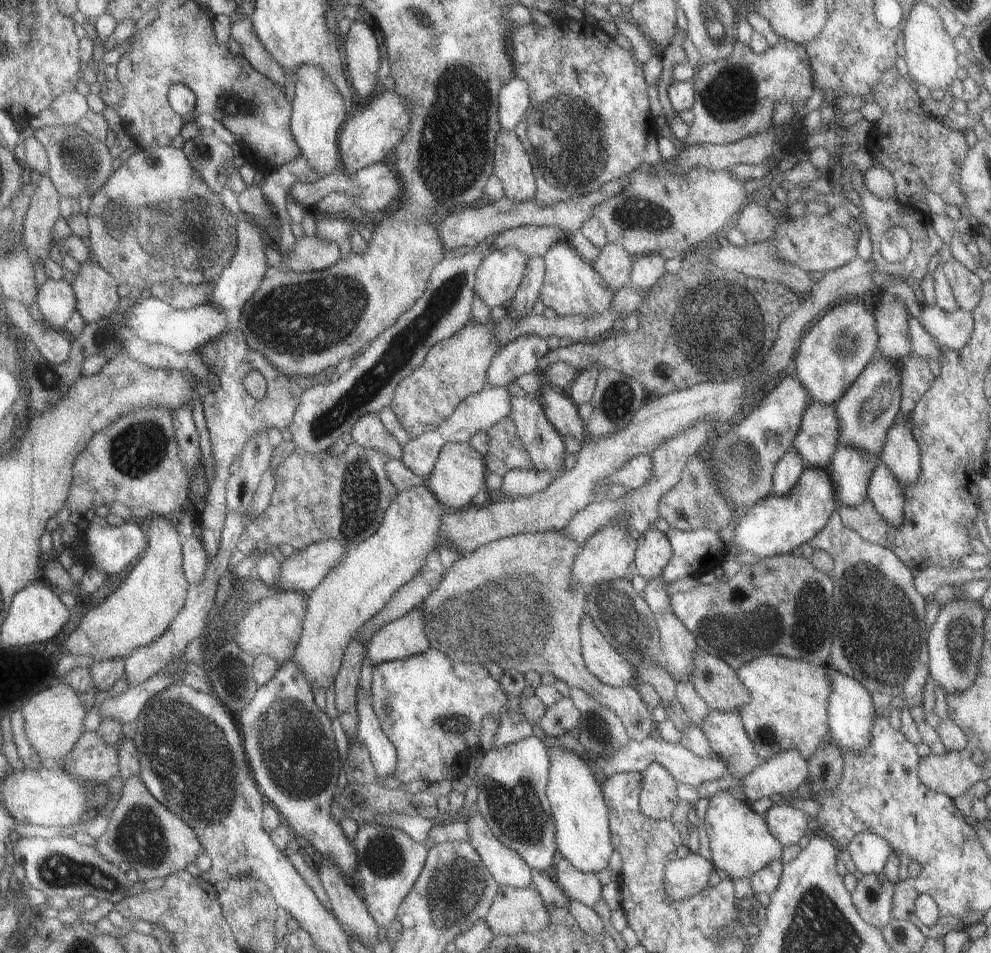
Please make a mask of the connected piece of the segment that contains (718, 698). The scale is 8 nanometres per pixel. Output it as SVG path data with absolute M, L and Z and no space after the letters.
M697 650L694 656L694 672L689 682L710 711L737 711L750 700L737 672L724 660L702 650Z

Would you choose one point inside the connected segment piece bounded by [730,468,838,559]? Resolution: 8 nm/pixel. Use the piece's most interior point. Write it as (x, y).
(780, 524)

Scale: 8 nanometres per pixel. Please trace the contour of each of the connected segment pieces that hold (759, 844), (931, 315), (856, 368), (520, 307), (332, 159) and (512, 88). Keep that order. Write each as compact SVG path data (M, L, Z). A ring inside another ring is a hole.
M724 790L710 798L710 806L703 820L710 838L711 862L715 869L724 870L730 880L748 878L770 862L782 861L783 845L778 842L764 821L764 816L752 810L746 801L738 800L732 792Z
M921 304L918 322L932 336L940 349L962 350L968 343L974 327L973 314L960 308L942 312L940 308Z
M842 300L802 334L793 357L795 377L806 388L811 403L832 406L875 358L876 346L873 313L861 301Z
M528 256L528 265L528 271L525 272L520 290L514 296L514 304L508 311L510 320L514 322L530 314L532 306L537 302L540 288L542 288L545 274L544 256Z
M302 66L296 71L297 89L293 100L292 132L302 150L302 157L310 162L318 174L327 176L336 171L341 154L341 135L349 120L349 108L336 82L320 66Z
M513 77L497 93L498 122L501 130L513 130L528 108L528 84Z

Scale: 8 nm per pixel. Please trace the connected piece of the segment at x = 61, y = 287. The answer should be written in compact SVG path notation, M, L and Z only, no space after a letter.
M64 278L48 279L39 289L37 302L45 323L63 331L76 310L79 310L74 286Z

